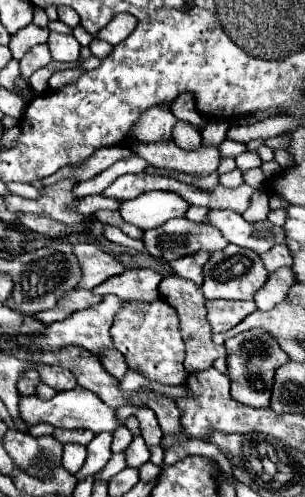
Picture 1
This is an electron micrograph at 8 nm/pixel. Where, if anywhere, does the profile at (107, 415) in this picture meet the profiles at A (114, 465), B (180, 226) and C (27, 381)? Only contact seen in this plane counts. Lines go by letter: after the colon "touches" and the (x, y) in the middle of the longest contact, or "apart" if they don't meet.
A: apart
B: apart
C: touches (27, 395)

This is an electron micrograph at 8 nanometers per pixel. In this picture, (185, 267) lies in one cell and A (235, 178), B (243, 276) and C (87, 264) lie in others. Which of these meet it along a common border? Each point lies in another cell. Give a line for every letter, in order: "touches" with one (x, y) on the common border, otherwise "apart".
A: apart
B: touches (202, 271)
C: apart

